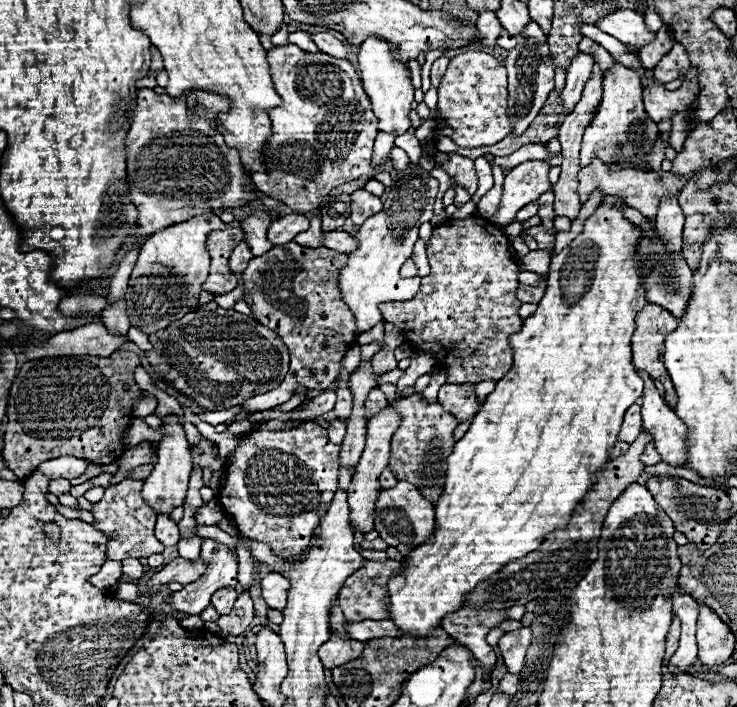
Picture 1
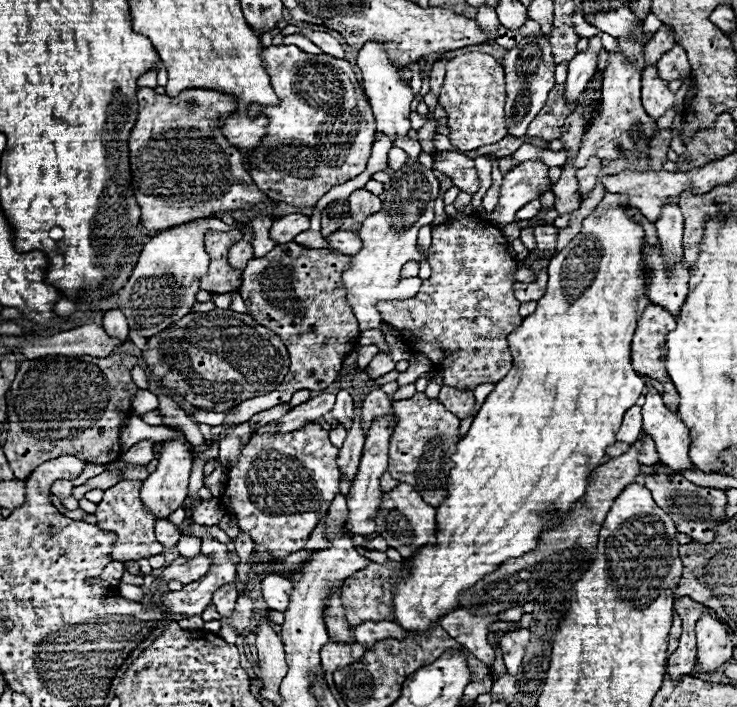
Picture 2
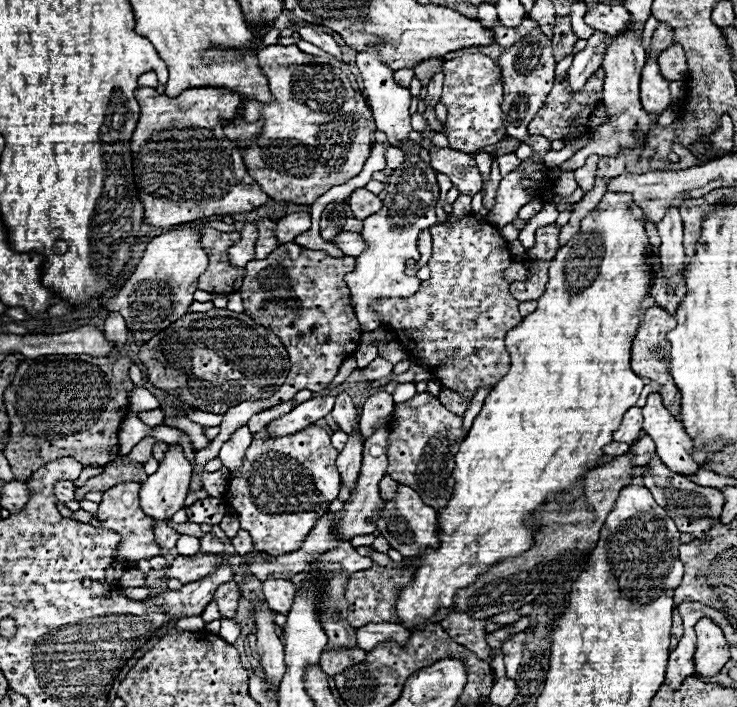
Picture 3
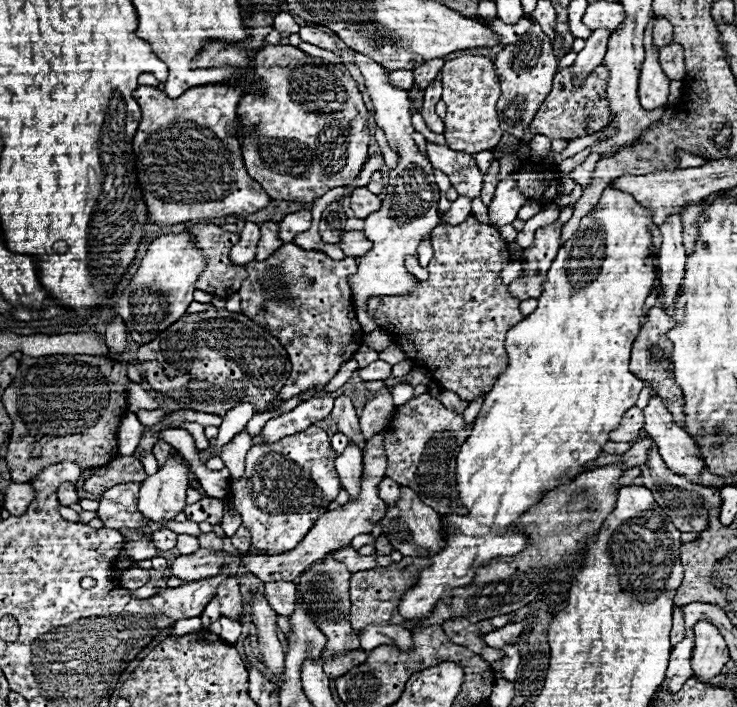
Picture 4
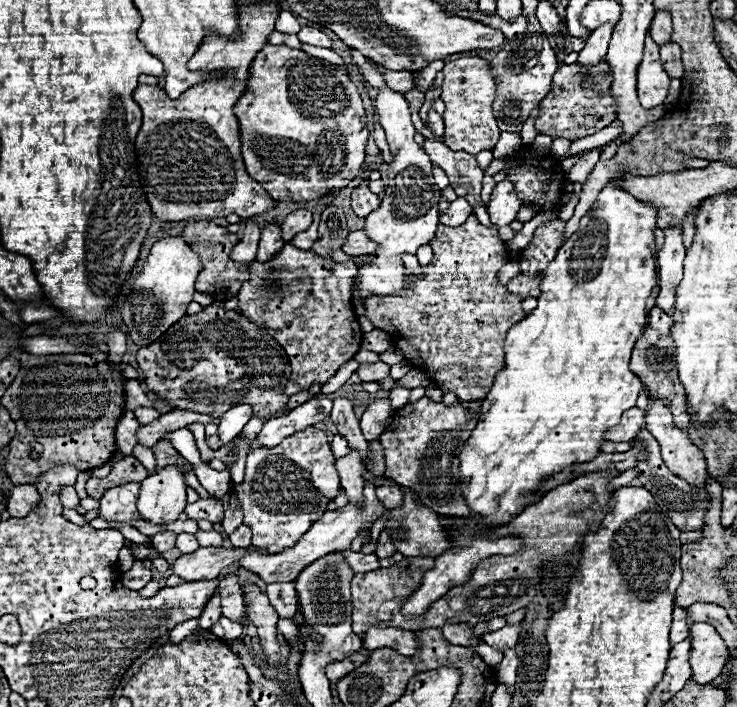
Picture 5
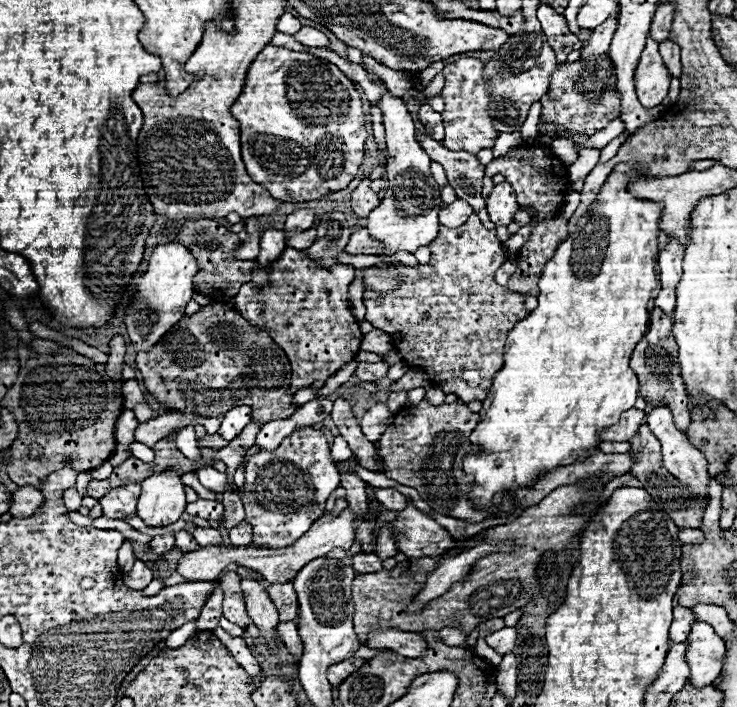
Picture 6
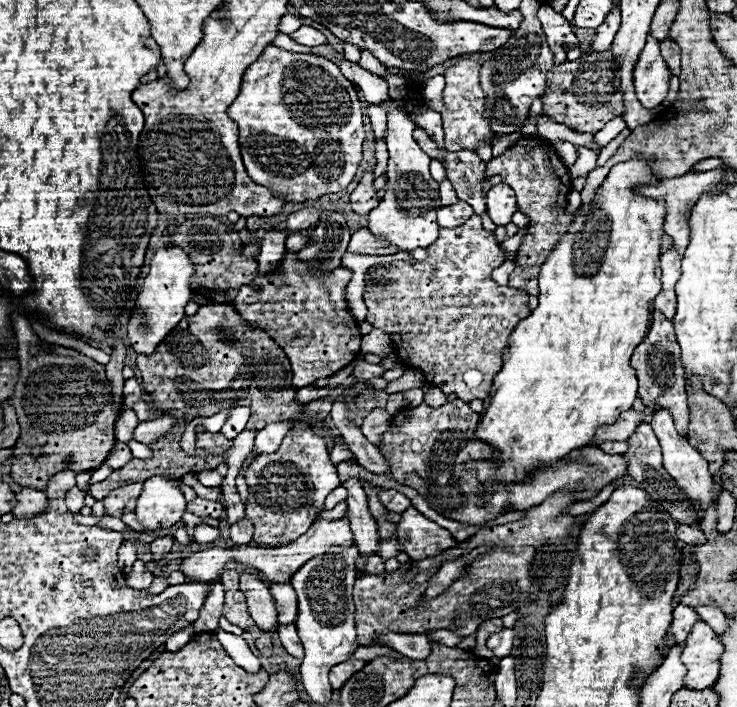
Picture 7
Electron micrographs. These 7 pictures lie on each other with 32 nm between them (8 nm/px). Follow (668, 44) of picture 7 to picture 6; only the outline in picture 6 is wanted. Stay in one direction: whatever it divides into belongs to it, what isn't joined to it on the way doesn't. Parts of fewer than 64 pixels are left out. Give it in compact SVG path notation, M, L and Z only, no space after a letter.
M670 40L662 42L662 44L660 44L660 54L662 54L662 58L664 58L664 64L666 64L668 72L670 72L674 78L678 78L678 76L682 74L682 68L680 68L680 48L678 48L678 44L674 44L674 42L670 42Z

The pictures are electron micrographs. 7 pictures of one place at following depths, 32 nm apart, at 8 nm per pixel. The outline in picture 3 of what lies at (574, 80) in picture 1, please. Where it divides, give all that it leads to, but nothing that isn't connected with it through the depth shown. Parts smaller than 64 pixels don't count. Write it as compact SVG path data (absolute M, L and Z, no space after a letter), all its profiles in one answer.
M594 32L594 36L588 38L588 46L574 56L574 62L568 70L568 82L572 92L578 92L578 88L582 88L582 84L600 68L606 52L606 36L606 32Z

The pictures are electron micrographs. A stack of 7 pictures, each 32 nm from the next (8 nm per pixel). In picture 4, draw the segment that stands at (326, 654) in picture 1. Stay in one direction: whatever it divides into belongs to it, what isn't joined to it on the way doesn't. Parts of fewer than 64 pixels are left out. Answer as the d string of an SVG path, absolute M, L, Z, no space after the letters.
M362 650L346 652L344 656L326 660L326 664L324 664L324 672L328 674L330 680L336 680L338 676L344 676L348 670L352 670L354 666L358 666L358 664L362 664L362 662L366 662L366 652L362 652Z

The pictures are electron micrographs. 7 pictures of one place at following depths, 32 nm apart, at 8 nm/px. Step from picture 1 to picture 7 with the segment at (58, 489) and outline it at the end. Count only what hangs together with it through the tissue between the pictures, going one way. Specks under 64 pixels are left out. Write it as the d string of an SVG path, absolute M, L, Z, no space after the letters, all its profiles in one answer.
M74 486L68 494L66 494L66 504L68 504L68 510L72 514L80 514L80 510L84 508L84 498L86 498L88 490L80 490L78 486Z

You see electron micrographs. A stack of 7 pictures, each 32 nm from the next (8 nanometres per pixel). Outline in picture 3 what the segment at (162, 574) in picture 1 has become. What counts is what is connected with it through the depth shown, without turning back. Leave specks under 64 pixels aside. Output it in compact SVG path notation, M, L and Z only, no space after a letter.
M202 550L198 554L194 554L194 556L178 556L166 568L166 578L178 578L182 584L196 582L200 578L210 576L220 562L222 562L220 556L206 554Z

